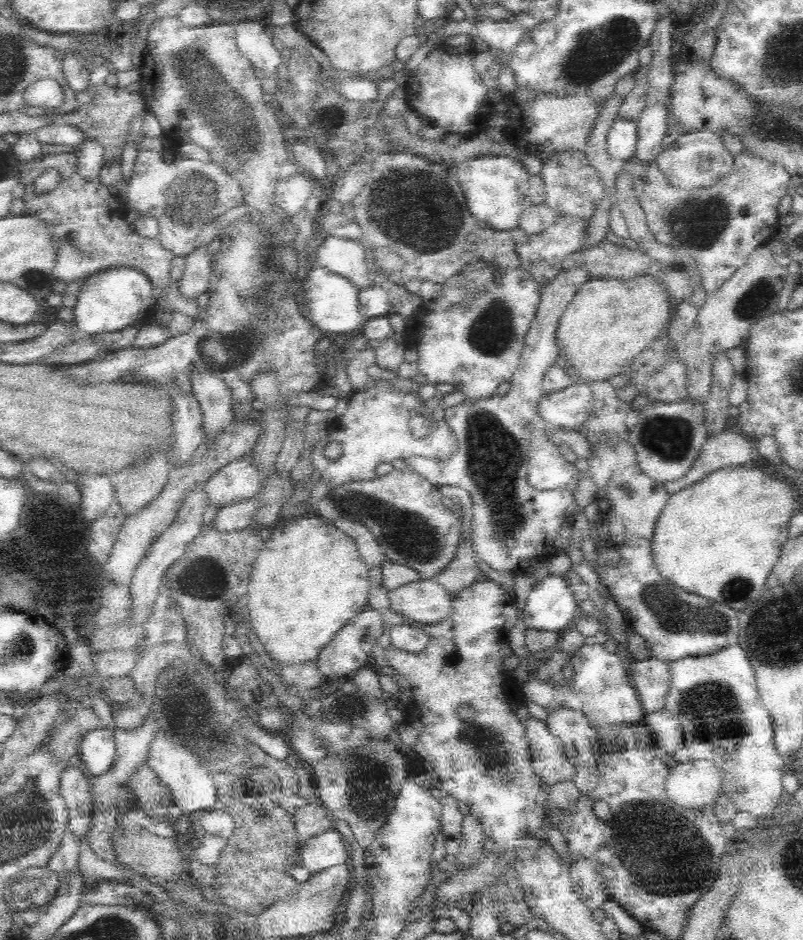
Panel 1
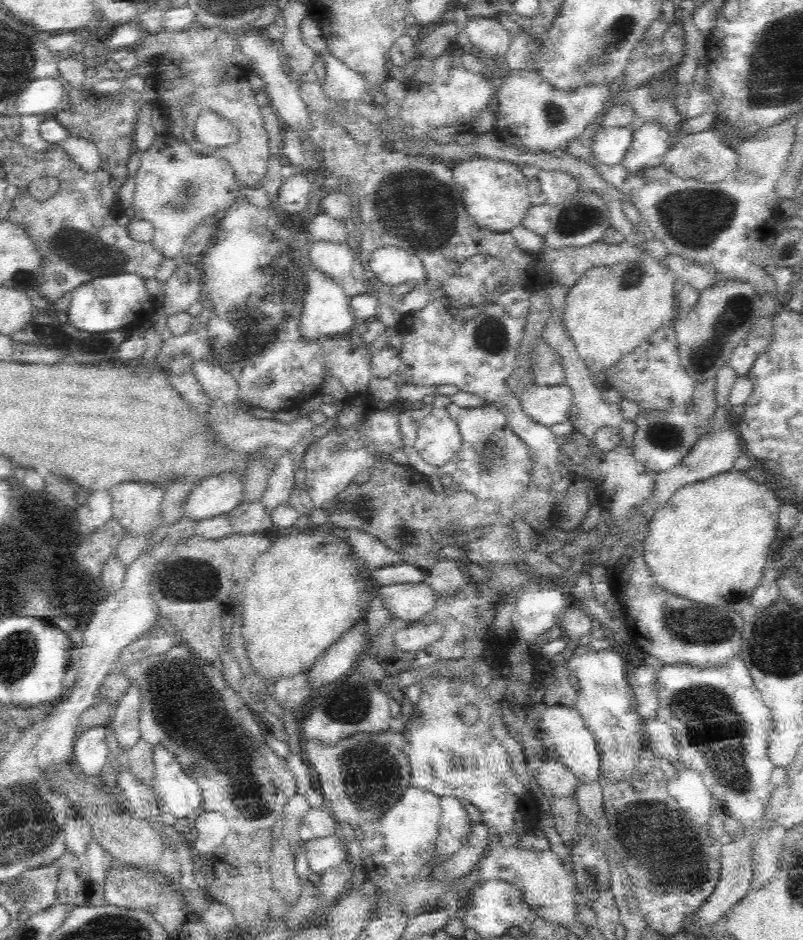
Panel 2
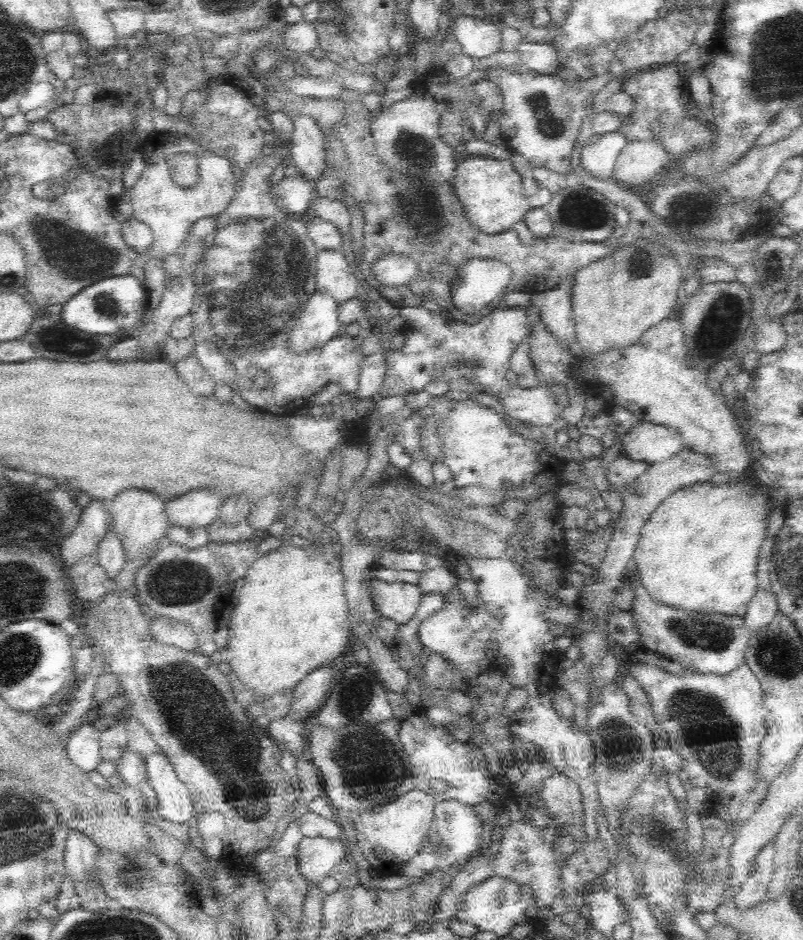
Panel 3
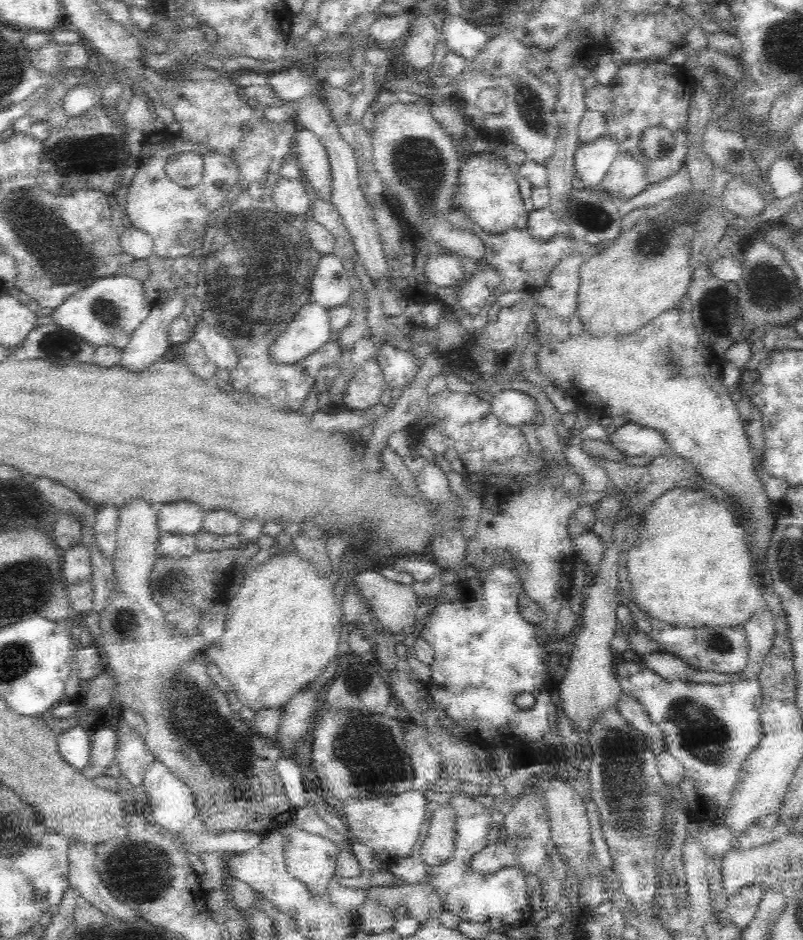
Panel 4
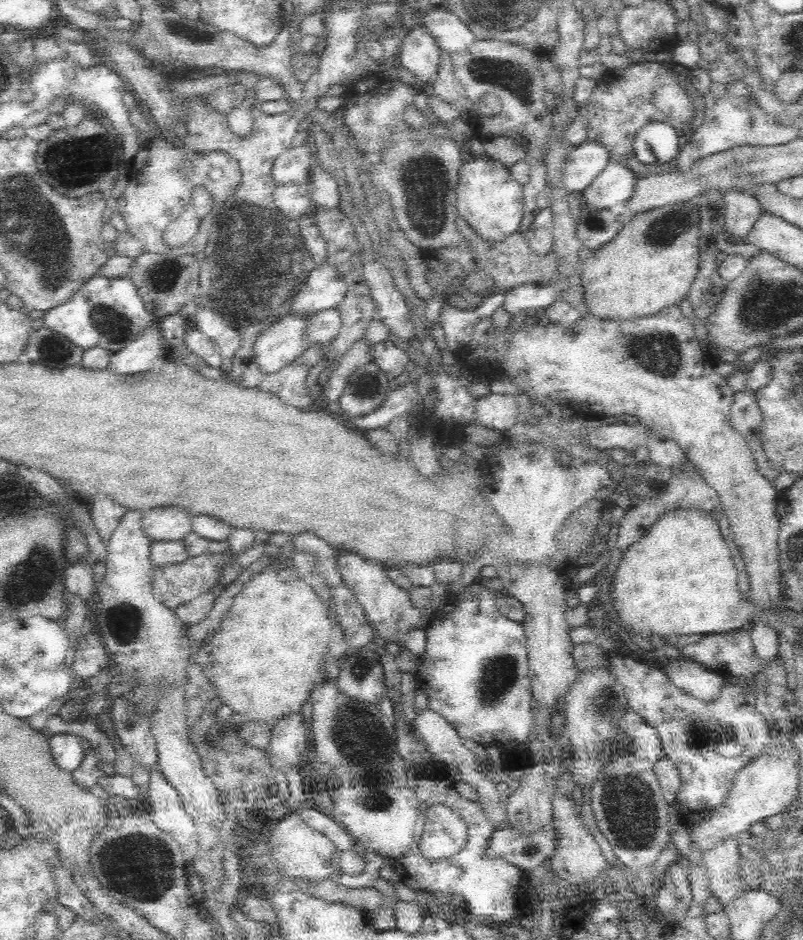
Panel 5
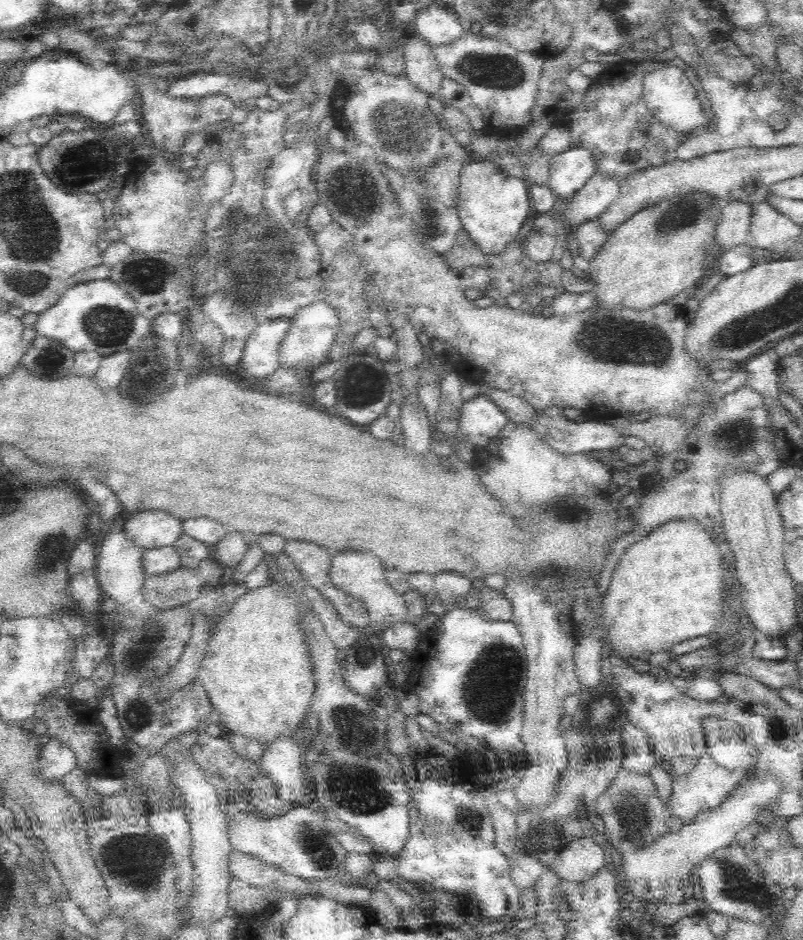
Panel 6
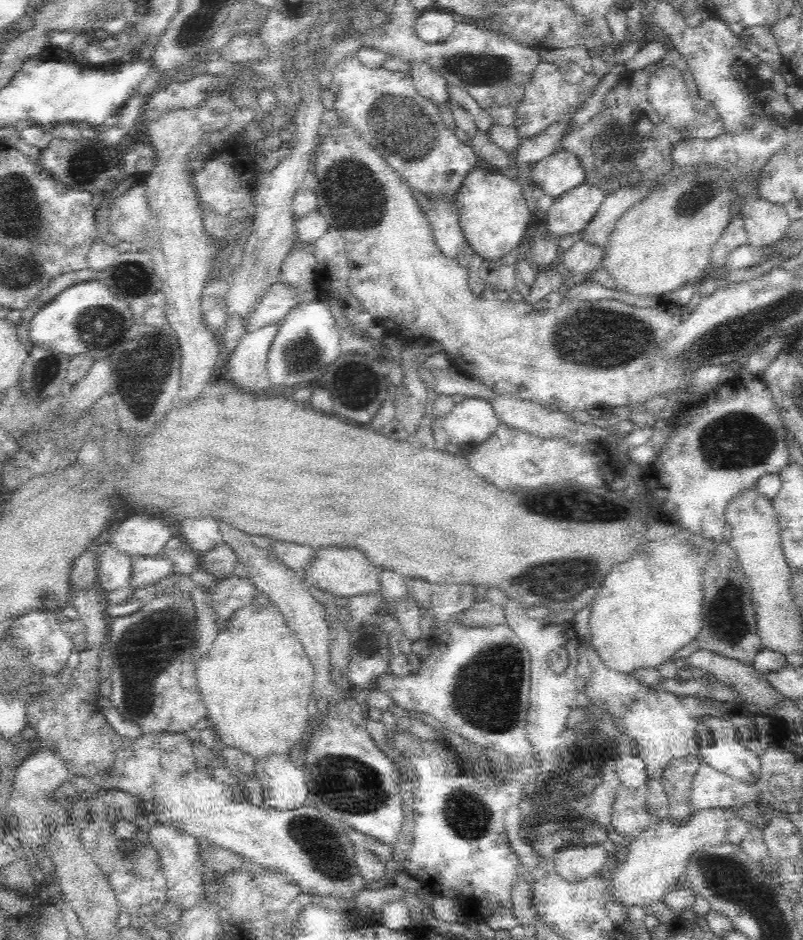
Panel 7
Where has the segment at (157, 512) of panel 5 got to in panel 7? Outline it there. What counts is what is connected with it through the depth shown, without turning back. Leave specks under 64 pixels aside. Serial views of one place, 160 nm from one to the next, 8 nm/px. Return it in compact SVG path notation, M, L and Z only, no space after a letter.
M140 514L126 518L111 530L109 545L131 557L153 557L175 535L175 530L157 514Z

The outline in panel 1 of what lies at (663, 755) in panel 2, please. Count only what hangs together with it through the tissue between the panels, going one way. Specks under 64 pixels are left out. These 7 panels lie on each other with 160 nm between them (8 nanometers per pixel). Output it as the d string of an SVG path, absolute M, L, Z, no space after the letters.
M666 709L646 713L643 718L648 730L652 731L656 745L666 753L672 754L674 750L684 746L684 731L678 718L672 716Z

